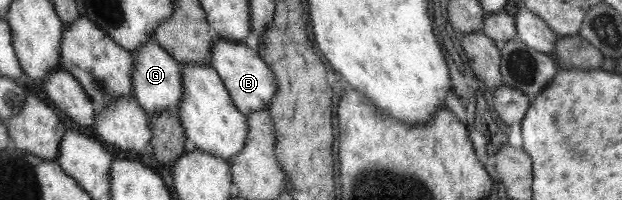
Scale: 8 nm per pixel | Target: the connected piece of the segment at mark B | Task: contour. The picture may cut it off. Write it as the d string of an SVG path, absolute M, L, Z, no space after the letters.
M230 39L212 41L210 65L222 79L231 100L244 114L267 109L276 94L276 78L267 63L259 56L259 50L250 42L235 42Z

